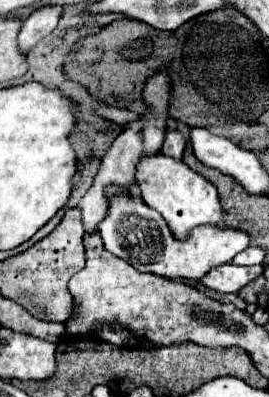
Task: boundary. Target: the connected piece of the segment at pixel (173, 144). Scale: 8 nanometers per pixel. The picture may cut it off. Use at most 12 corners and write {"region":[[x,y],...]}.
{"region":[[171,130],[165,136],[161,152],[181,160],[185,134]]}

